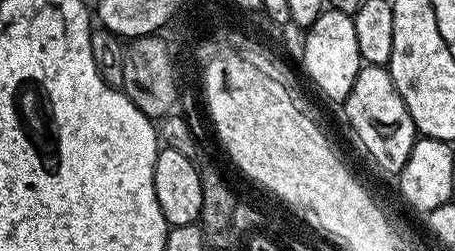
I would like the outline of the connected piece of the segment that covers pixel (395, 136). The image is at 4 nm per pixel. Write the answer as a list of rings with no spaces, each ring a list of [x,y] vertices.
[[[362,67],[355,78],[355,86],[351,86],[351,94],[343,102],[343,108],[358,142],[369,151],[370,158],[383,171],[399,174],[411,154],[413,144],[419,138],[419,133],[399,90],[395,90],[395,82],[388,67]]]

